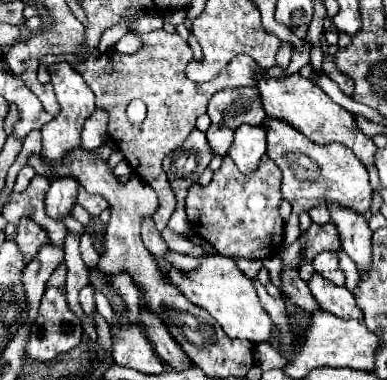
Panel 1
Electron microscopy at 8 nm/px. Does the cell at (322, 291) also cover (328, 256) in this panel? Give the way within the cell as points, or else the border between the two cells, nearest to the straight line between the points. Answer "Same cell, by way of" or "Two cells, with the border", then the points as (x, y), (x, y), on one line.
Two cells, with the border (315, 274), (319, 274), (321, 277), (323, 277), (323, 279), (330, 281), (330, 284), (338, 285), (339, 287), (346, 286)

